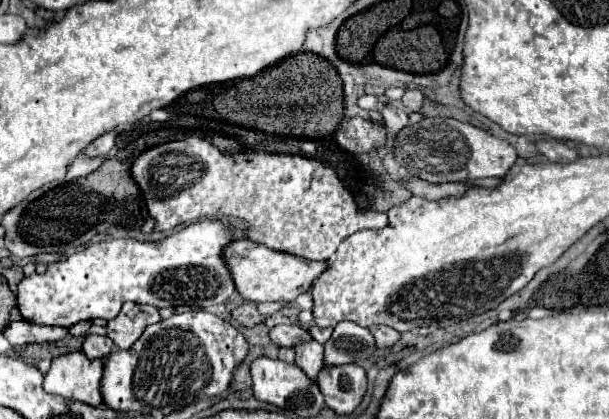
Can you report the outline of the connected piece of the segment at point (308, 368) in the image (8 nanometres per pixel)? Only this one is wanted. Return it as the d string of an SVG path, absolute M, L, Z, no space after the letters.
M307 341L295 347L297 357L295 357L295 365L299 369L305 371L305 375L309 375L309 379L317 379L317 373L325 367L323 361L323 347L317 341Z

